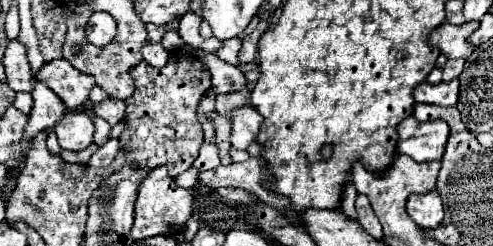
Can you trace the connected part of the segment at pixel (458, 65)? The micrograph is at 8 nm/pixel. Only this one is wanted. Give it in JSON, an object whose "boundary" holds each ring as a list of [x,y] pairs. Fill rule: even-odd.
{"boundary":[[[448,60],[446,66],[444,66],[444,80],[454,80],[460,76],[462,72],[462,66],[464,66],[464,60]]]}

